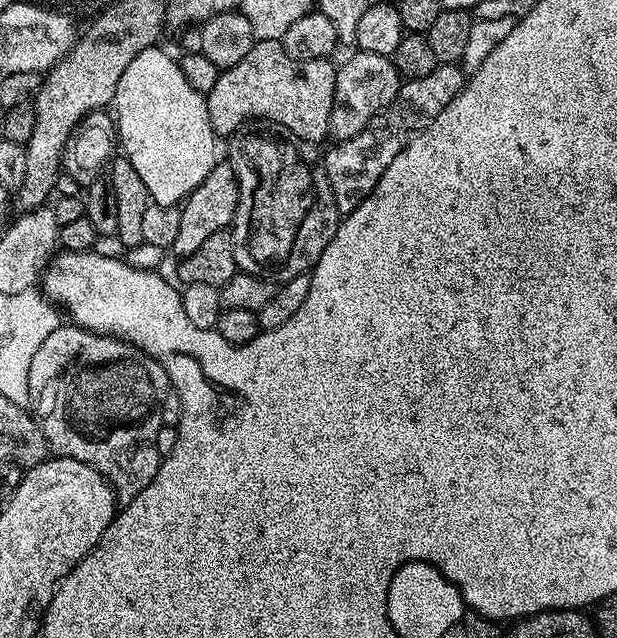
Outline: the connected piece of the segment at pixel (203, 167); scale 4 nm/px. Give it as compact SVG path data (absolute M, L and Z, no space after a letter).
M161 46L143 50L123 70L123 78L119 78L111 105L119 148L124 159L135 166L139 178L143 178L143 186L147 186L154 204L180 205L219 162L219 137L211 126L205 98L206 93L195 90L183 78L180 63L172 60Z

